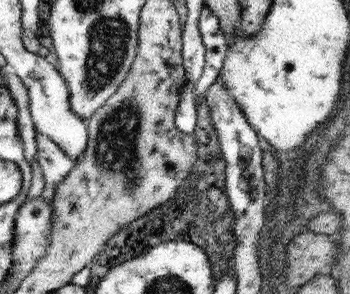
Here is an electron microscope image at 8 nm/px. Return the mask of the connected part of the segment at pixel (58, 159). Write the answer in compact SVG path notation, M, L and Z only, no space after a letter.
M41 133L35 135L38 144L37 160L46 182L41 195L46 198L47 204L52 204L56 184L70 173L77 162L71 160L48 136Z

